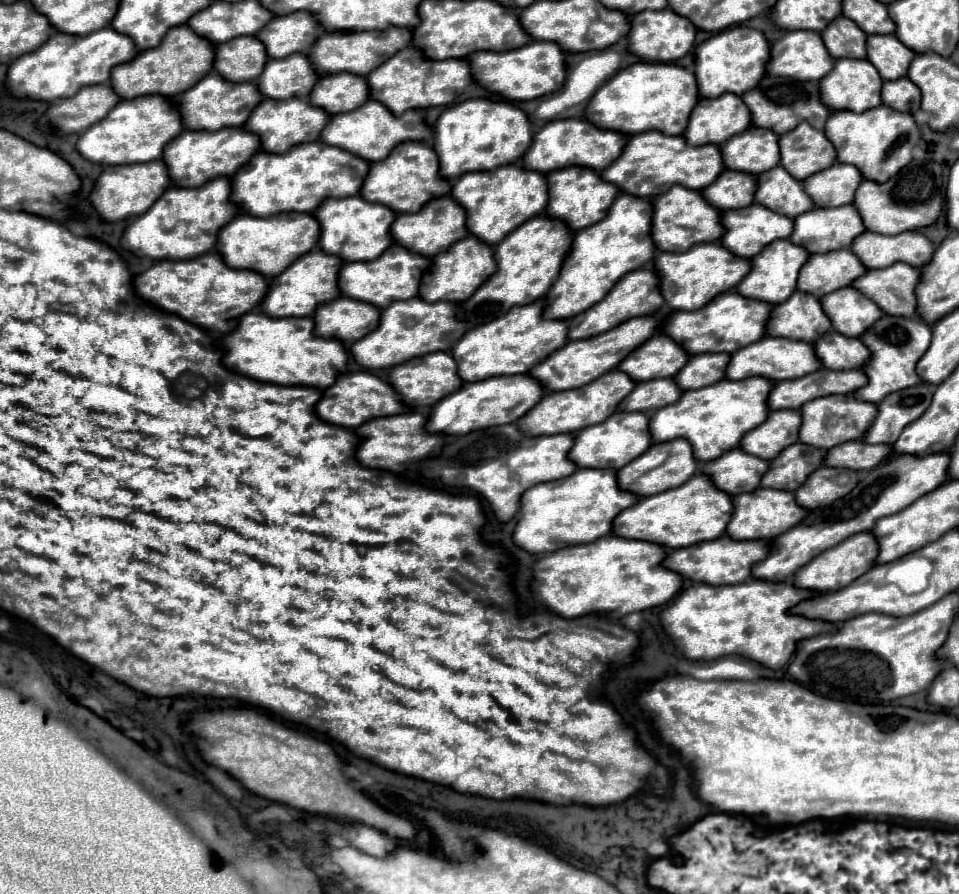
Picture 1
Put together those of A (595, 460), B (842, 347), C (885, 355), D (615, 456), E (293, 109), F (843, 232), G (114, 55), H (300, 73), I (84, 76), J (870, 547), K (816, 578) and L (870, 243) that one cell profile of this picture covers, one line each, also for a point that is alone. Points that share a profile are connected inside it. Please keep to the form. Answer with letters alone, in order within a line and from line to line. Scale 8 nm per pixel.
A D
B
C
E
F
G I
H
J K
L

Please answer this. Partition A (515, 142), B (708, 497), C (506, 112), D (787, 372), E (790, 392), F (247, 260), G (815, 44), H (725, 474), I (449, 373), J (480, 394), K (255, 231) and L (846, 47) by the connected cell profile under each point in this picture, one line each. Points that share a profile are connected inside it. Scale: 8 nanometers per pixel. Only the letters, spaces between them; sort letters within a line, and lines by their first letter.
A C
B
D
E
F K
G
H
I
J
L

